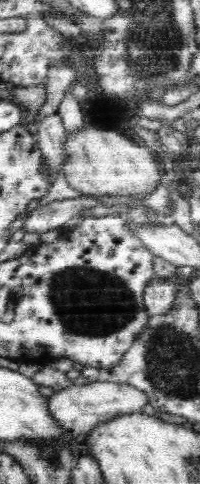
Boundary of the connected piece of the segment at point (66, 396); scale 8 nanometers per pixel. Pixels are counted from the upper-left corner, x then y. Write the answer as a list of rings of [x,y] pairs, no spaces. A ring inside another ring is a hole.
[[[111,381],[89,382],[81,386],[55,392],[49,398],[52,415],[62,423],[66,433],[76,438],[80,434],[91,432],[97,425],[125,415],[139,414],[149,403],[149,395],[137,387],[112,383]]]

